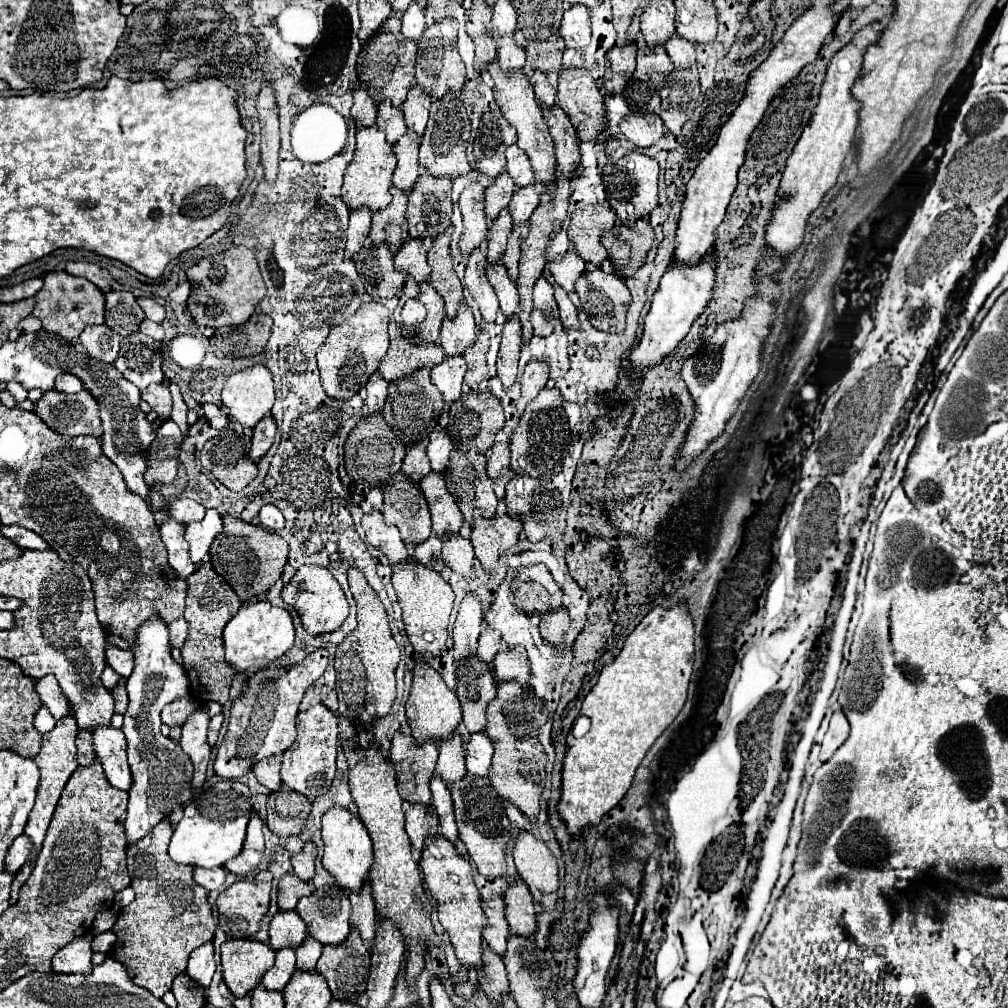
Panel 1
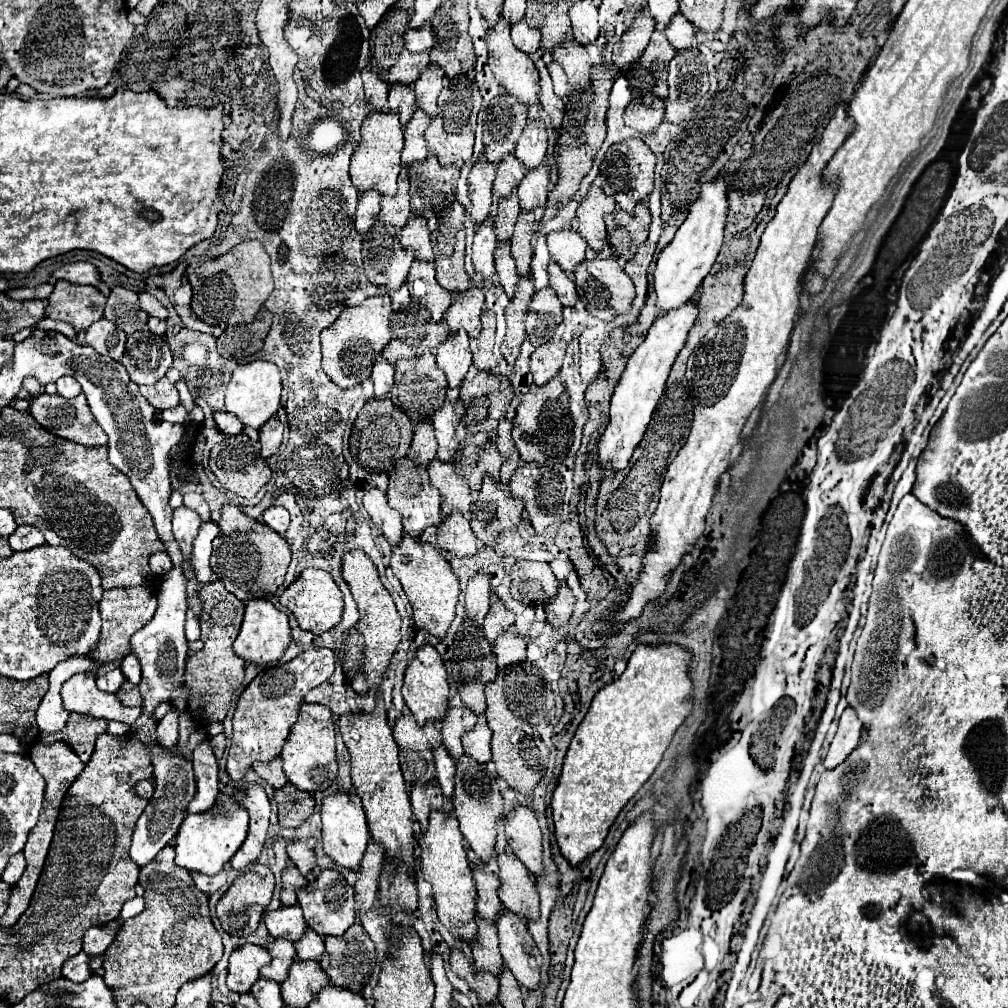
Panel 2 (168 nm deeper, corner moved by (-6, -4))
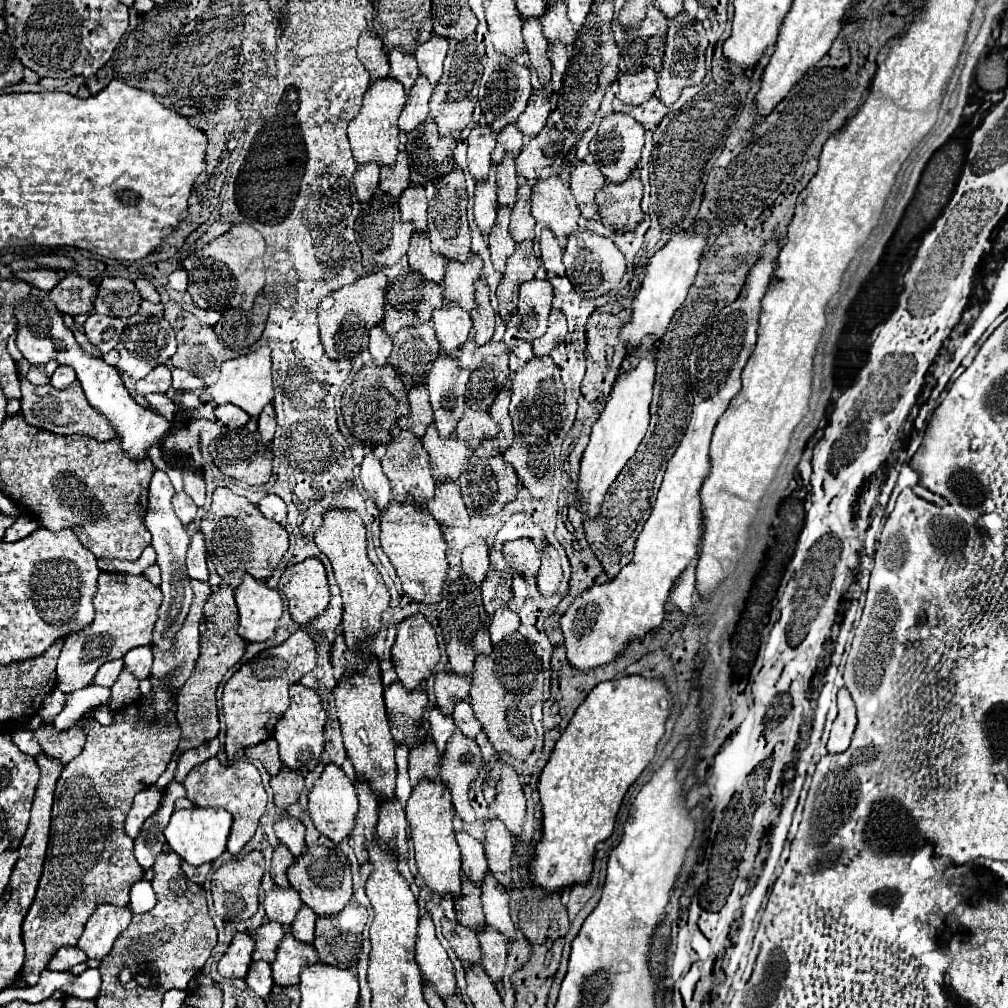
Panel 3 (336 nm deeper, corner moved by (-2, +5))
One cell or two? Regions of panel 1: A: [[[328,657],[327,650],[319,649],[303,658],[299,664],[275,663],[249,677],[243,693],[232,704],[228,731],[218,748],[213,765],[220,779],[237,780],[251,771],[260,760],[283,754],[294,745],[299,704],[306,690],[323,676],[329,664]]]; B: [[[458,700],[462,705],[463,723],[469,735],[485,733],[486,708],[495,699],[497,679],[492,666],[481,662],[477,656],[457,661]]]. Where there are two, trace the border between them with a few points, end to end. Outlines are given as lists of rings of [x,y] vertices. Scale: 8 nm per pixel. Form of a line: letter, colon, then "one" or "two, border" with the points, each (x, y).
A: one
B: one

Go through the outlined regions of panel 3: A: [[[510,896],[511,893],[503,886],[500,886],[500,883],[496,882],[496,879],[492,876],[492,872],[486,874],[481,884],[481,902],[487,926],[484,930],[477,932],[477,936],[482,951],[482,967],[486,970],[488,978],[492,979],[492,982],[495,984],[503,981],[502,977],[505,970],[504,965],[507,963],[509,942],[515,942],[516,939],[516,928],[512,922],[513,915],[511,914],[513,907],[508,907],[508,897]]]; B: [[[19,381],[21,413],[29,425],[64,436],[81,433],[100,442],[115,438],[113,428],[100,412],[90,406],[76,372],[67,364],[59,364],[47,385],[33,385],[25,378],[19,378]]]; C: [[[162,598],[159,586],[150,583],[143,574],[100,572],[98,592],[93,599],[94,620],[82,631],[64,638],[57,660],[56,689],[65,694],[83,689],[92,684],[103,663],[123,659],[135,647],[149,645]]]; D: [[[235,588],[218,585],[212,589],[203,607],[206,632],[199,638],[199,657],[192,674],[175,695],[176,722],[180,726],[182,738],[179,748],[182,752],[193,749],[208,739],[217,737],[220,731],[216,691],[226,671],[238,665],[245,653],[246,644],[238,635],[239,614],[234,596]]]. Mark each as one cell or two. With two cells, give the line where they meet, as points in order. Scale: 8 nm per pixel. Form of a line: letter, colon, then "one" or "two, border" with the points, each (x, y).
A: two, border (487, 926), (489, 925), (497, 930), (509, 941)
B: two, border (76, 381), (74, 380), (64, 388), (58, 388), (51, 383), (49, 384)
C: one
D: one

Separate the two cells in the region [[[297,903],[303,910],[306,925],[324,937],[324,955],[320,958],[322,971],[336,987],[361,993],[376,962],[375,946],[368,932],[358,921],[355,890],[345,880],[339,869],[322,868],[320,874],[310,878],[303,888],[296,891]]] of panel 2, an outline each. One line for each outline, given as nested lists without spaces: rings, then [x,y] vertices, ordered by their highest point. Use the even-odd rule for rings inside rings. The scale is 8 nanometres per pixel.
[[[322,868],[320,874],[310,878],[303,888],[296,891],[297,903],[303,910],[306,925],[321,937],[343,936],[348,928],[354,924],[357,918],[357,907],[355,905],[355,890],[345,880],[345,875],[339,869]]]
[[[354,921],[354,924],[348,928],[343,936],[325,936],[324,945],[324,955],[320,958],[319,963],[322,971],[329,976],[331,983],[336,987],[361,993],[370,980],[370,973],[375,965],[377,954],[368,932],[363,928],[360,921]]]

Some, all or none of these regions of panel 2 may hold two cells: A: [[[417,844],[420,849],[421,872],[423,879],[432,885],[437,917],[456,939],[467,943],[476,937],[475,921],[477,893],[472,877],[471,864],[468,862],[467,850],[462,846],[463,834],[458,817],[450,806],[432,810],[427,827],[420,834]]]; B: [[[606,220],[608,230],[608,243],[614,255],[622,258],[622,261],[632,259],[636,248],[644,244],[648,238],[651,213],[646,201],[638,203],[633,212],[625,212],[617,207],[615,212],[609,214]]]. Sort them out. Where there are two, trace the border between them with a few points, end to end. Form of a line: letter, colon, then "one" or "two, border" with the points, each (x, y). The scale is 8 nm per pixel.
A: one
B: one

